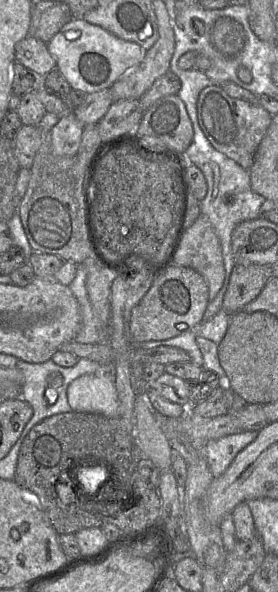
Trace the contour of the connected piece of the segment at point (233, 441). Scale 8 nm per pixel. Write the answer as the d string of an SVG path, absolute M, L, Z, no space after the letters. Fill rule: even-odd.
M241 431L209 440L204 446L204 457L213 477L222 475L237 454L255 440L257 431Z

